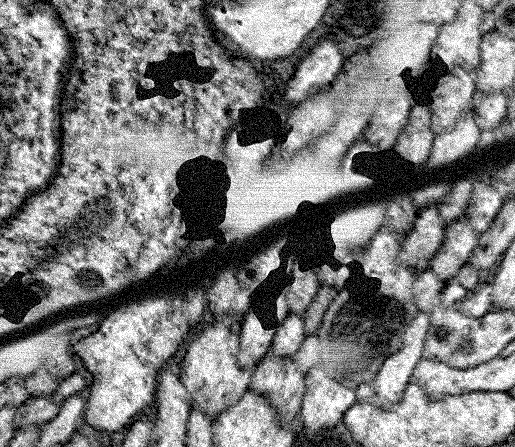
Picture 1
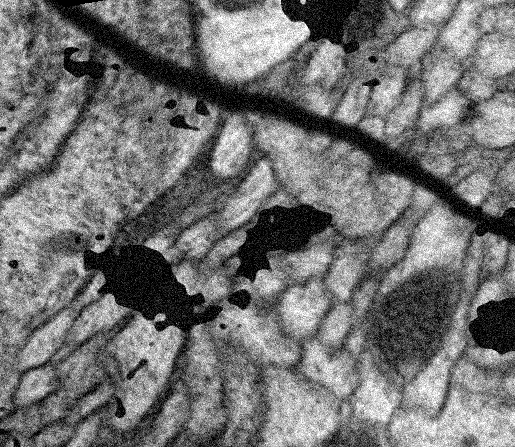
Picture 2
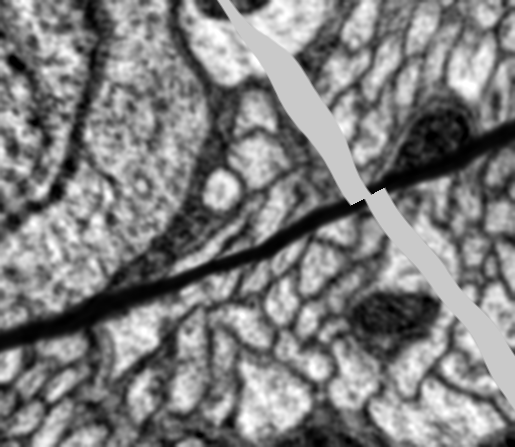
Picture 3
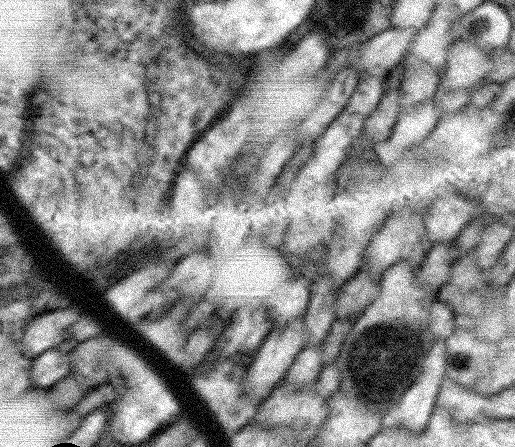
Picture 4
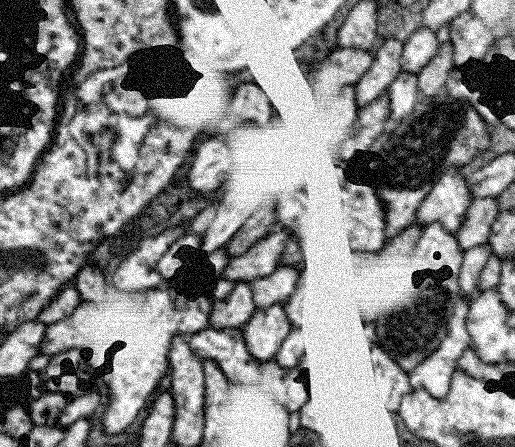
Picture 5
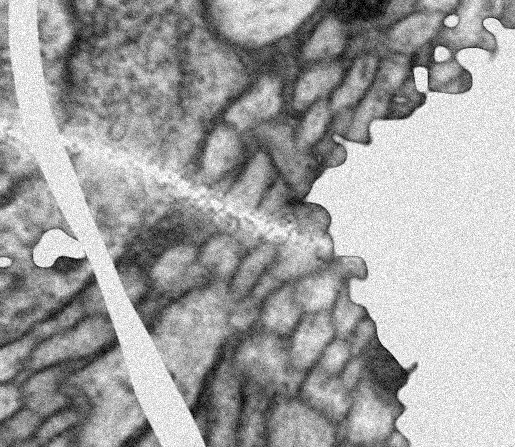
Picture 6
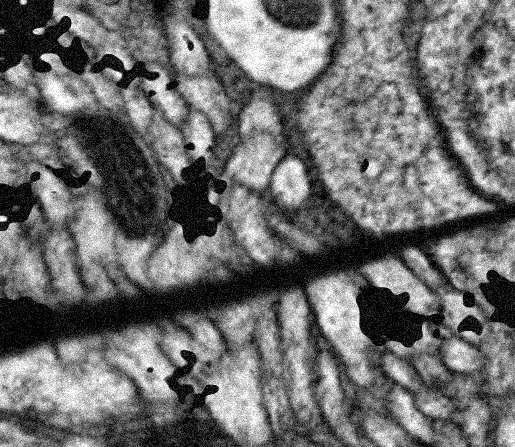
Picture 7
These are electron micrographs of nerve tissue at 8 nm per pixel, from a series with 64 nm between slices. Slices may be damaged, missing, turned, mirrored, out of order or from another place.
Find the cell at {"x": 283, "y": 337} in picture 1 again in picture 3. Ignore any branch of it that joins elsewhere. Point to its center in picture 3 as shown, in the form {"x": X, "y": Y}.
{"x": 307, "y": 325}

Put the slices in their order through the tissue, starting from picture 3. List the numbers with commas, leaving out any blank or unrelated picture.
3, 7, 5, 2, 6, 4, 1

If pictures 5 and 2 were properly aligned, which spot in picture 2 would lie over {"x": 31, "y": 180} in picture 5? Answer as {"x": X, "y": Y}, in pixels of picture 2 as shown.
{"x": 56, "y": 167}

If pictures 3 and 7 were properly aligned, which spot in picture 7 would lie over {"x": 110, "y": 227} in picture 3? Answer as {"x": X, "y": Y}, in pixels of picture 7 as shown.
{"x": 414, "y": 216}

